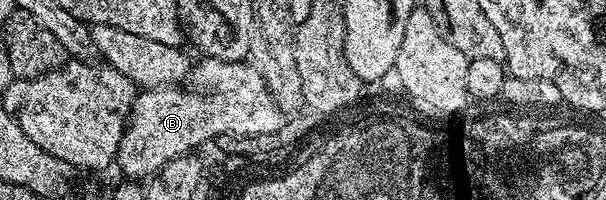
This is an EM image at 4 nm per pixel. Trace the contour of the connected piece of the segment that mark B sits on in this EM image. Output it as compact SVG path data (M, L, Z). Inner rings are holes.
M204 57L200 59L200 62L196 61L195 64L191 66L191 72L188 74L186 84L181 88L181 93L176 93L175 88L163 88L163 89L145 89L143 91L137 92L136 102L132 104L132 116L128 118L128 125L124 128L124 134L122 135L122 143L118 147L116 152L115 164L120 165L120 169L124 172L123 176L128 179L151 179L156 176L158 170L162 167L166 167L166 163L170 163L174 159L183 157L185 155L191 154L196 151L199 145L204 145L207 143L215 142L216 137L222 135L238 136L238 137L250 137L259 136L265 129L275 128L275 110L272 109L272 104L268 103L258 103L256 109L252 105L252 109L248 111L248 73L252 73L252 69L245 68L242 65L242 61L218 61L213 57Z

